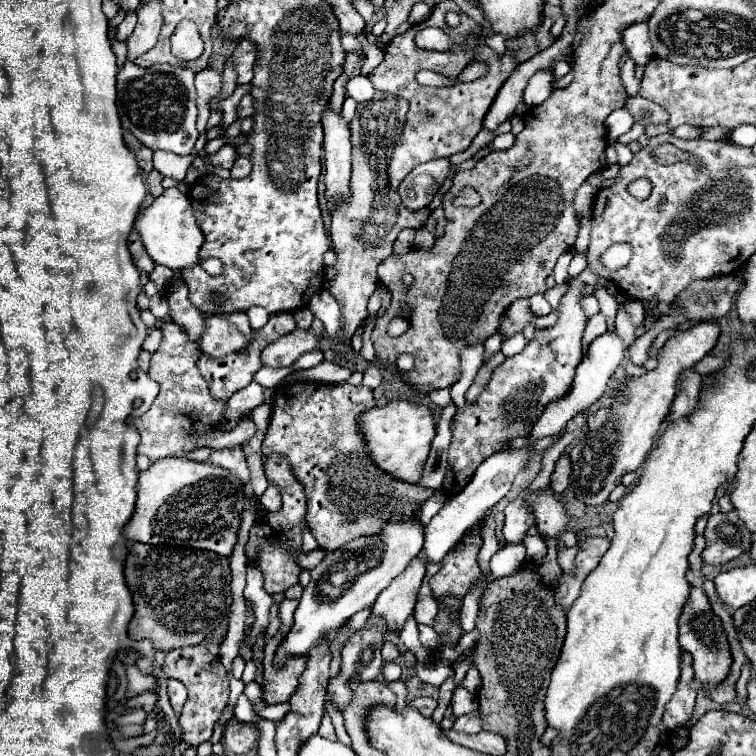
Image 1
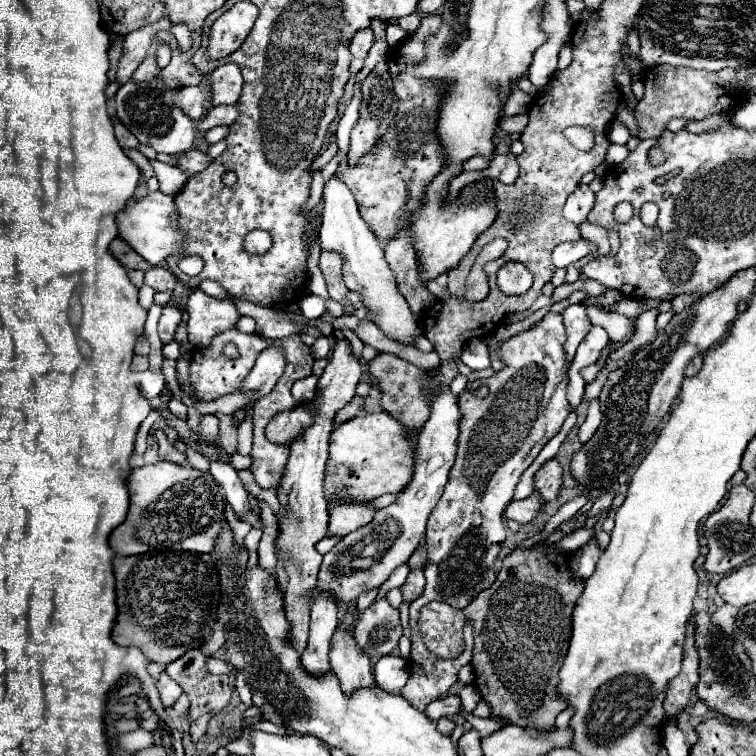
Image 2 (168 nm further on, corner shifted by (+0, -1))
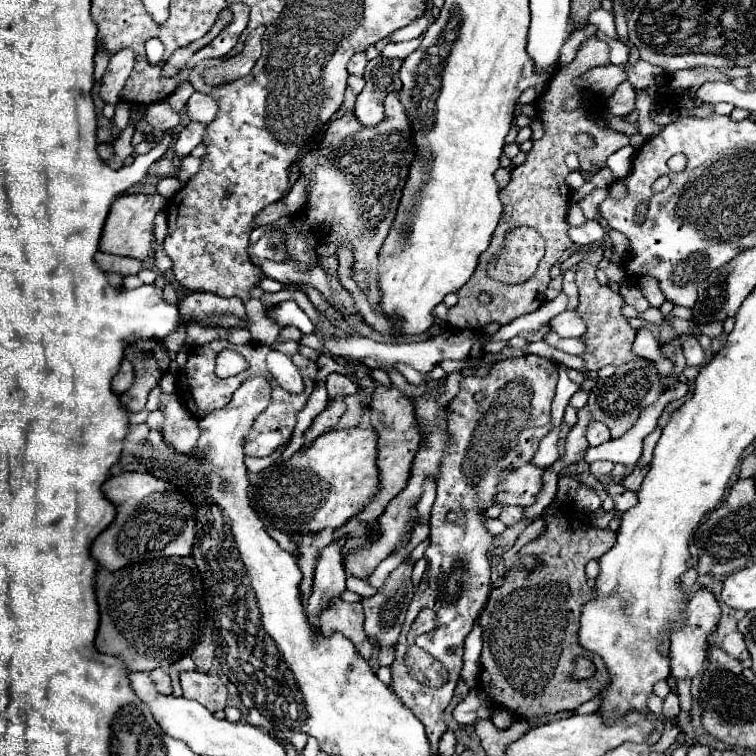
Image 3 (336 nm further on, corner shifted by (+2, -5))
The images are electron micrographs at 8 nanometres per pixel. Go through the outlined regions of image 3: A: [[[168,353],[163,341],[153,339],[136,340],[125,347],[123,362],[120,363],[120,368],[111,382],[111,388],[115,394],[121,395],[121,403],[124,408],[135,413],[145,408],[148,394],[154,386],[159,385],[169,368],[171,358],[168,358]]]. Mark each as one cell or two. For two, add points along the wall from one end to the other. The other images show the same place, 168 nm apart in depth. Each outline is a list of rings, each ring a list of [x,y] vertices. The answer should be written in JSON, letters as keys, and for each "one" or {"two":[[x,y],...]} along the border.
{"A":{"two":[[123,359],[126,358],[131,363],[133,379],[121,395]]}}

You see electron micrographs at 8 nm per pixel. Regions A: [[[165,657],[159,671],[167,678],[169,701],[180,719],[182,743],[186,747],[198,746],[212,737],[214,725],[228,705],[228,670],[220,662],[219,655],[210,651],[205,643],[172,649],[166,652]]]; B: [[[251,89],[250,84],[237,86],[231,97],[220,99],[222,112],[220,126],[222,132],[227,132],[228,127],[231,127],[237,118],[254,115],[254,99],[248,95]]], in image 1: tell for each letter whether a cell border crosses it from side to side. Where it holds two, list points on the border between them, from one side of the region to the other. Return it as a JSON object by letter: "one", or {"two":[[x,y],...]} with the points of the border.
{"A":{"two":[[167,678],[176,678],[185,686],[186,699],[179,716]]},"B":{"two":[[247,95],[238,103],[236,108],[237,117]]}}

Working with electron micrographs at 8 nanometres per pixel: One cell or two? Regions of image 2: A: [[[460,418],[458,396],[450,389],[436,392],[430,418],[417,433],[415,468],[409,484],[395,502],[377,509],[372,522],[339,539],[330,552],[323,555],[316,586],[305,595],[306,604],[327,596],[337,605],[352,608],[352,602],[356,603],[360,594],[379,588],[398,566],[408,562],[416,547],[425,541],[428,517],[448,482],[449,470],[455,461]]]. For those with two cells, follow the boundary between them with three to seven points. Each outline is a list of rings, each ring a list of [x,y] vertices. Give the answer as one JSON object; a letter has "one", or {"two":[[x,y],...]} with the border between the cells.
{"A":"one"}

